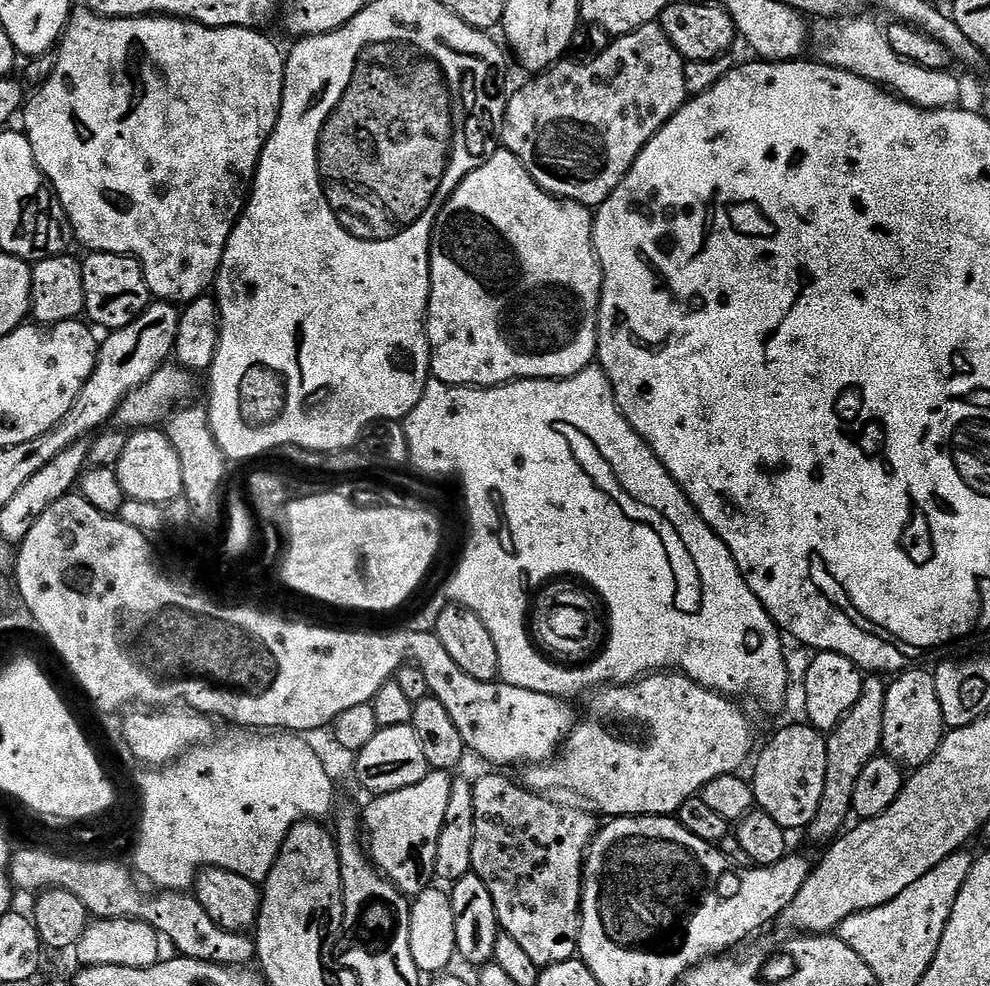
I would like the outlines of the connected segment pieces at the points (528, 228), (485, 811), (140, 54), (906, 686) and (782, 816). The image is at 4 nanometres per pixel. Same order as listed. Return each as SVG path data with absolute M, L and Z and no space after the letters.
M497 150L488 157L486 163L478 166L454 190L454 194L444 204L432 228L432 289L428 299L428 345L432 348L431 375L449 386L469 388L494 388L497 384L511 384L513 380L567 380L589 367L597 359L596 322L600 318L600 295L604 285L604 271L592 245L593 209L573 200L561 200L549 192L543 192L534 178L506 150Z
M493 770L486 778L472 785L474 794L474 854L472 855L472 872L482 882L486 882L486 890L490 890L490 898L494 898L494 910L500 923L503 935L515 938L522 945L522 950L530 954L541 970L558 962L566 962L577 955L580 943L580 887L584 884L584 858L592 844L592 837L598 831L597 817L591 811L579 812L576 808L563 808L555 804L552 798L539 792L529 790L523 783L511 780L508 776L499 776L499 771Z
M80 6L68 18L68 26L55 53L56 65L50 78L39 85L37 92L40 93L33 100L31 97L23 109L22 131L34 150L38 166L45 178L52 183L52 189L64 208L71 235L73 232L85 244L85 249L135 258L144 268L149 293L157 301L183 306L205 295L213 287L230 234L244 212L260 155L276 128L276 119L280 117L280 103L284 97L286 56L264 34L255 28L211 28L195 24L193 20L178 20L174 16L109 18Z
M924 666L904 669L893 679L896 681L891 681L888 684L886 690L886 708L882 710L882 742L880 747L883 755L888 756L904 770L915 770L921 768L926 762L930 762L930 758L936 753L946 735L942 706L938 702L938 694L936 693L936 677L926 669L927 667Z
M807 723L792 724L784 728L764 748L760 757L757 755L756 769L750 775L752 793L756 799L755 807L761 812L770 814L778 826L786 830L792 828L807 829L808 825L818 814L818 806L822 802L822 786L826 786L826 746L828 745L825 733L817 732Z

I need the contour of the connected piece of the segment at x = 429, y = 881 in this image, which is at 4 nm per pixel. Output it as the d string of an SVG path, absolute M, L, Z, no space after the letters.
M429 770L422 782L394 790L385 796L369 799L362 812L362 828L366 833L366 851L377 872L387 878L401 894L415 898L433 887L438 854L438 834L446 818L453 777L447 772Z

